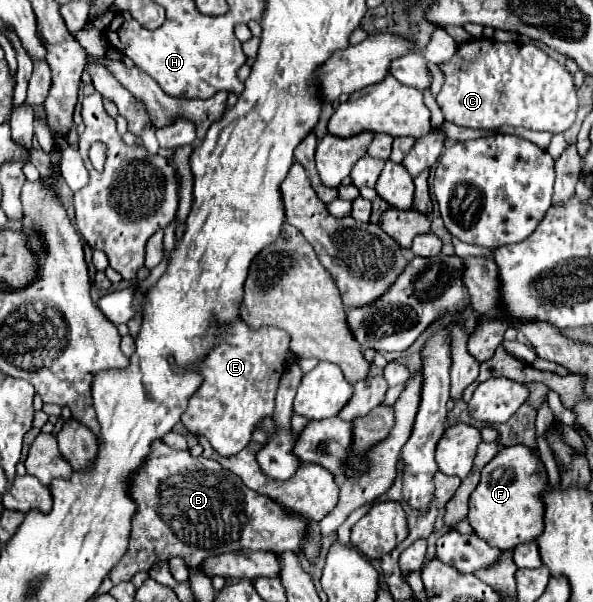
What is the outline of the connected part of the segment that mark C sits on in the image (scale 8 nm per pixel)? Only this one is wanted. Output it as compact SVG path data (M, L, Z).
M471 39L461 43L457 53L447 63L441 63L439 69L445 75L445 83L437 93L437 103L449 123L473 129L511 125L563 133L575 121L577 89L573 73L533 43Z

